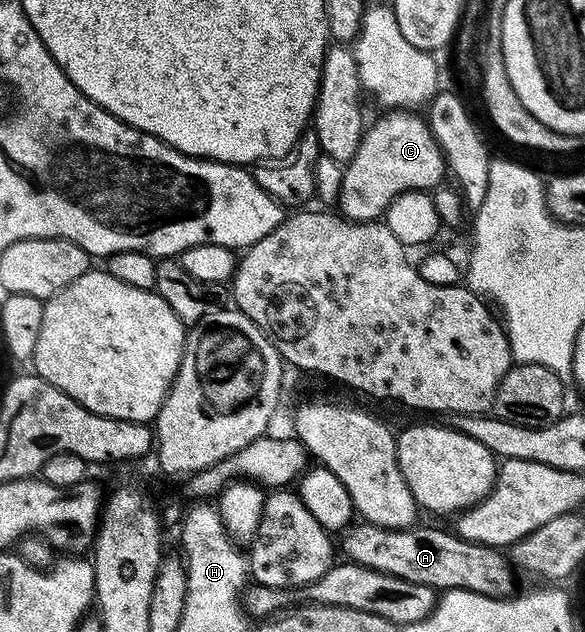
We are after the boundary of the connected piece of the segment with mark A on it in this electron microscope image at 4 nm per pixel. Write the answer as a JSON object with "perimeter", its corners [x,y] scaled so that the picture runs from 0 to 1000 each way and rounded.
{"perimeter":[[[609,824],[579,842],[578,872],[597,891],[687,913],[687,919],[708,919],[708,926],[728,926],[752,938],[790,932],[858,948],[884,934],[884,905],[860,870],[805,859],[771,839],[718,832],[660,837],[638,828]]]}

